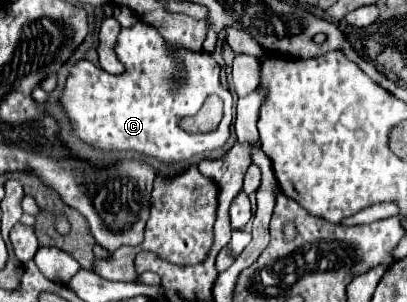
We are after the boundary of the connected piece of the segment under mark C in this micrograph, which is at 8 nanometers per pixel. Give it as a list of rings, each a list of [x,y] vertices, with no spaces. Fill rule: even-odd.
[[[139,21],[131,29],[121,29],[117,39],[117,57],[127,67],[123,75],[111,75],[89,61],[79,61],[71,69],[63,93],[63,107],[73,121],[76,136],[101,149],[129,149],[163,161],[183,161],[201,155],[203,151],[217,149],[227,141],[231,93],[221,87],[221,69],[209,53],[193,53],[169,45],[153,25]],[[171,75],[185,75],[183,85],[171,89]],[[211,93],[225,101],[225,117],[217,125],[217,131],[195,135],[179,129],[177,121],[195,115]]]

